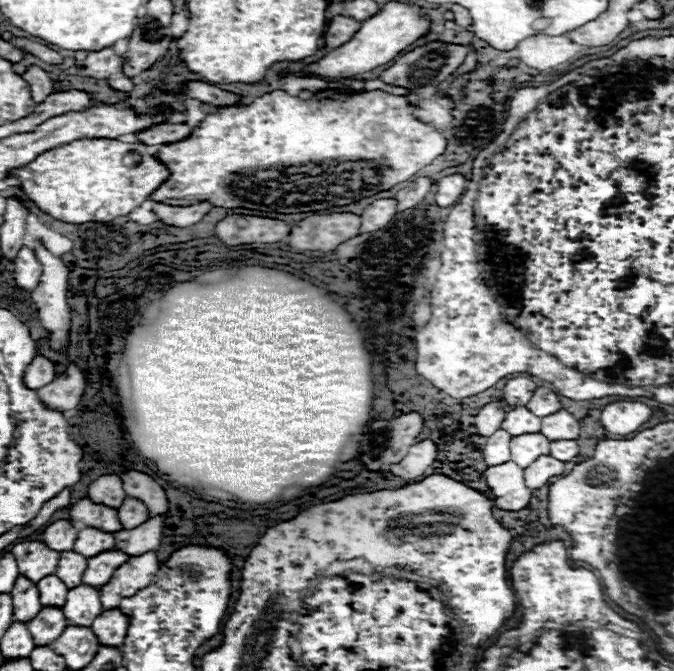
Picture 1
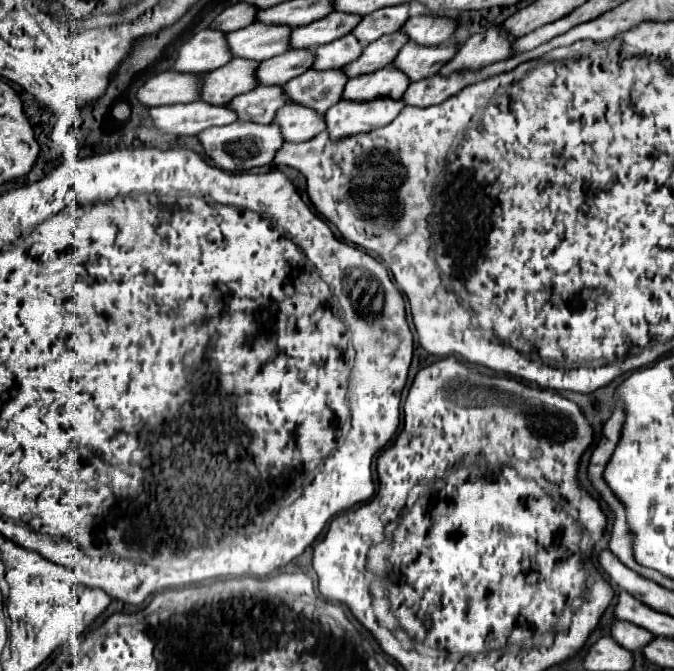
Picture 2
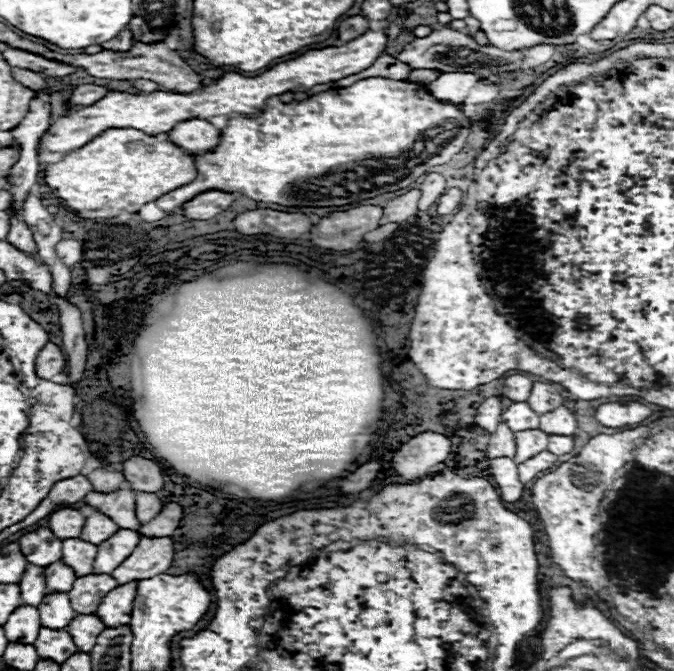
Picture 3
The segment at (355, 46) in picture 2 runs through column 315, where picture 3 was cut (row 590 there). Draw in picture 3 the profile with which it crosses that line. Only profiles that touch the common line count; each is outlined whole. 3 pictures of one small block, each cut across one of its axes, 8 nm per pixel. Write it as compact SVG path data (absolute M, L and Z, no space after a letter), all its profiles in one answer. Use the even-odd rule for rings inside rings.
M62 560L60 562L54 562L52 566L46 566L44 568L44 576L46 576L46 584L48 584L48 592L54 592L54 590L60 590L60 592L68 592L76 580L76 574L74 570L64 564Z

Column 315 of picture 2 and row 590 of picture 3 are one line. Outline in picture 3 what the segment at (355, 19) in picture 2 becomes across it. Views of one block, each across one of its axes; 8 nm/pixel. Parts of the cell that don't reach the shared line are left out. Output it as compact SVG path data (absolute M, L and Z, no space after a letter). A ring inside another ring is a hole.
M26 566L24 578L20 580L20 590L22 590L22 600L24 604L38 606L42 598L46 596L46 582L44 582L44 568L40 566Z

